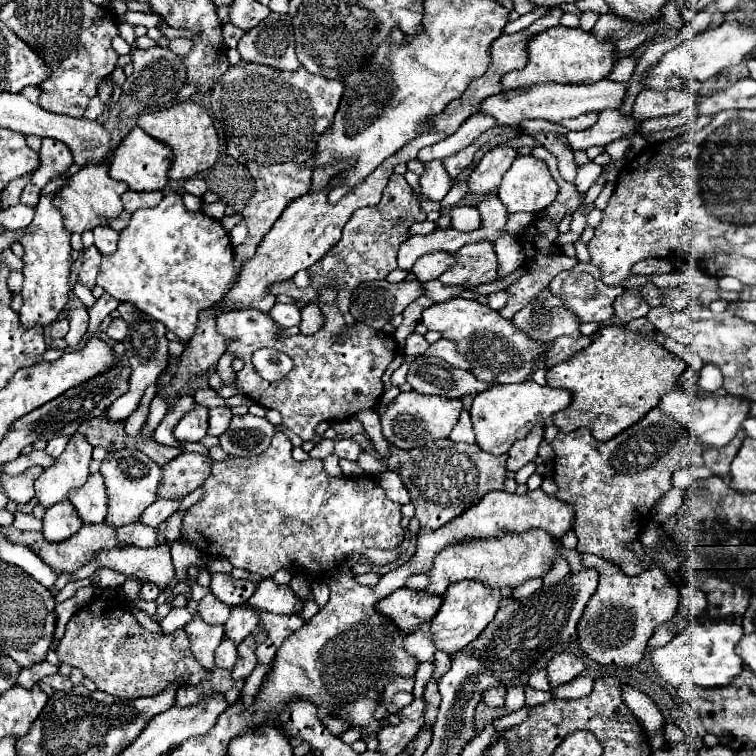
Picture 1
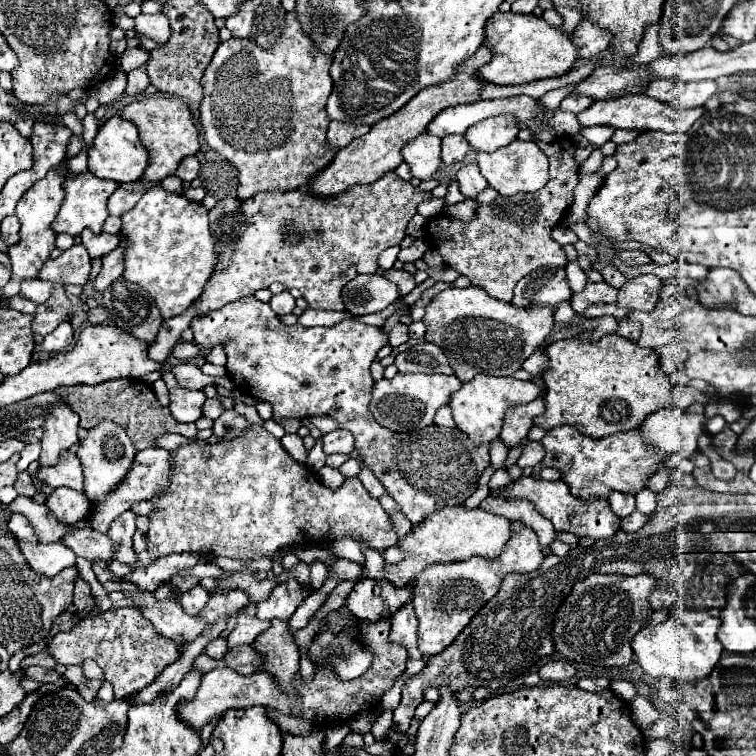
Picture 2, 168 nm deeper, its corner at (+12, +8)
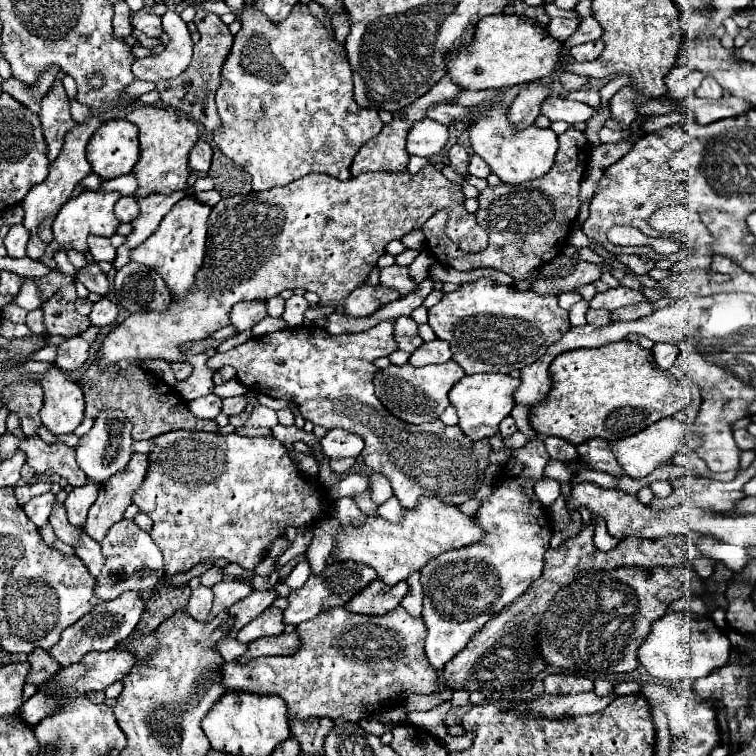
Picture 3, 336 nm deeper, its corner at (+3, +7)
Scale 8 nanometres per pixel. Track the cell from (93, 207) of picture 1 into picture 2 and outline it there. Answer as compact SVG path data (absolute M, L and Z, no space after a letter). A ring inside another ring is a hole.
M86 171L86 173L80 173L76 177L66 177L64 181L64 191L66 191L66 197L62 201L62 207L58 211L58 217L54 219L52 223L52 229L56 233L70 233L70 235L78 235L82 233L82 229L92 229L94 233L100 233L102 231L102 225L104 225L104 219L108 217L108 207L106 207L106 201L108 197L114 193L114 189L118 187L116 181L108 181L108 179L98 179L94 173Z

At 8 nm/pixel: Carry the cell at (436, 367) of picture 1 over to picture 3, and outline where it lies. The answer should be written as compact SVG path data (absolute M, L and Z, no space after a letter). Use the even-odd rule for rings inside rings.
M433 340L433 342L425 342L411 358L409 362L413 366L427 366L427 364L441 364L451 360L451 350L449 350L449 342L445 340Z

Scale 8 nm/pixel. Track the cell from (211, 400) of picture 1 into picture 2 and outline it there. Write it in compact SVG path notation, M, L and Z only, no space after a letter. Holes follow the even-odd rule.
M182 363L182 365L174 367L172 373L174 373L176 381L186 389L204 389L206 385L210 384L219 384L230 391L235 388L234 383L227 375L223 377L204 375L196 365L188 365L188 363Z

